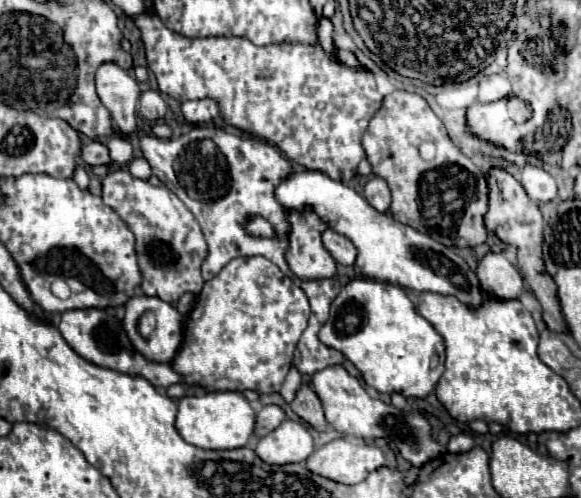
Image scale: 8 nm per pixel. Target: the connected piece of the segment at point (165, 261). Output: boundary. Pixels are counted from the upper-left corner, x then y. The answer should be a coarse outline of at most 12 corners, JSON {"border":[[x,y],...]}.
{"border":[[126,170],[102,200],[136,236],[142,292],[176,304],[204,286],[206,240],[164,184]]}

